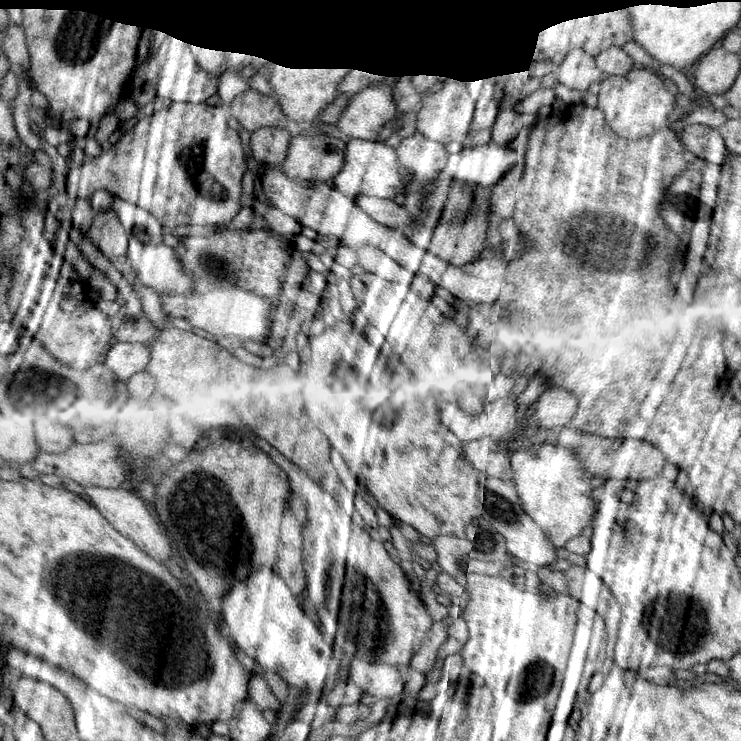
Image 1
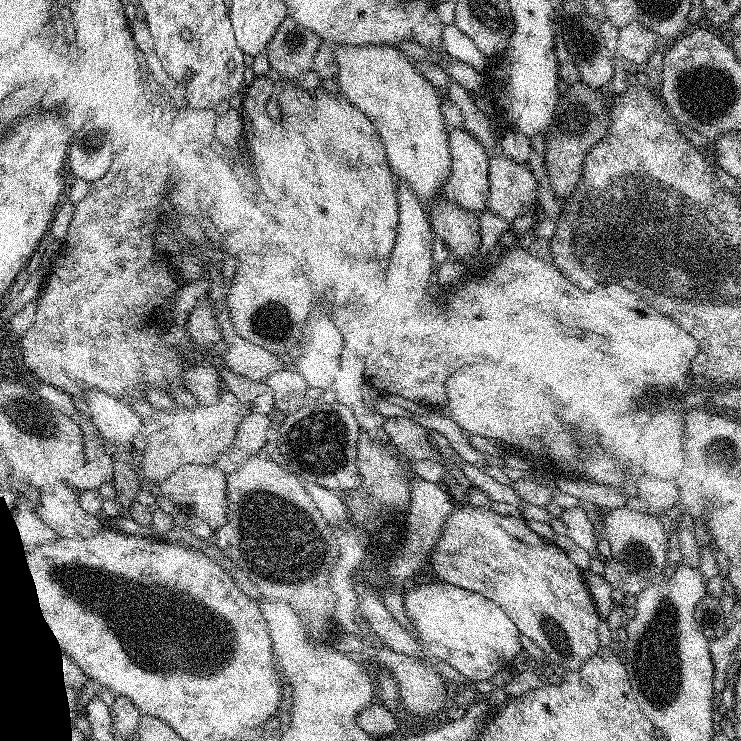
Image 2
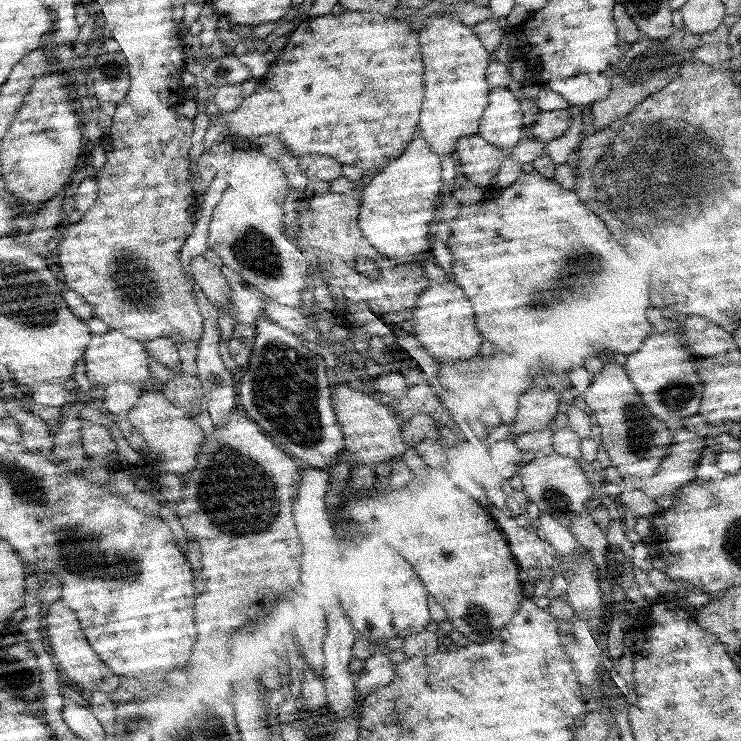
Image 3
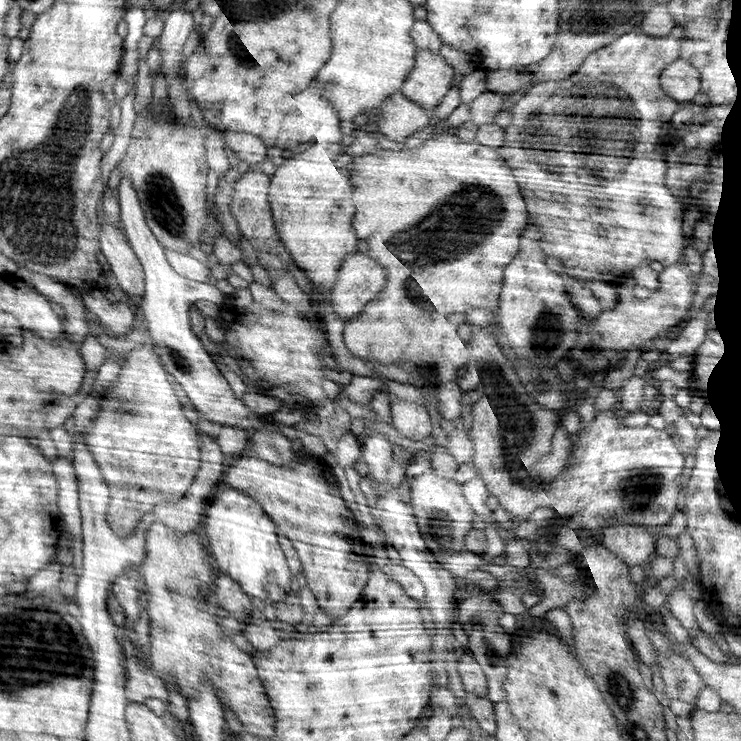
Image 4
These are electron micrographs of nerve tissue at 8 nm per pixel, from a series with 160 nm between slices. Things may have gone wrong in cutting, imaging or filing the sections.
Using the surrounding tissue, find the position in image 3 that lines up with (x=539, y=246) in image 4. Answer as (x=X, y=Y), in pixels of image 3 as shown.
(x=664, y=293)

